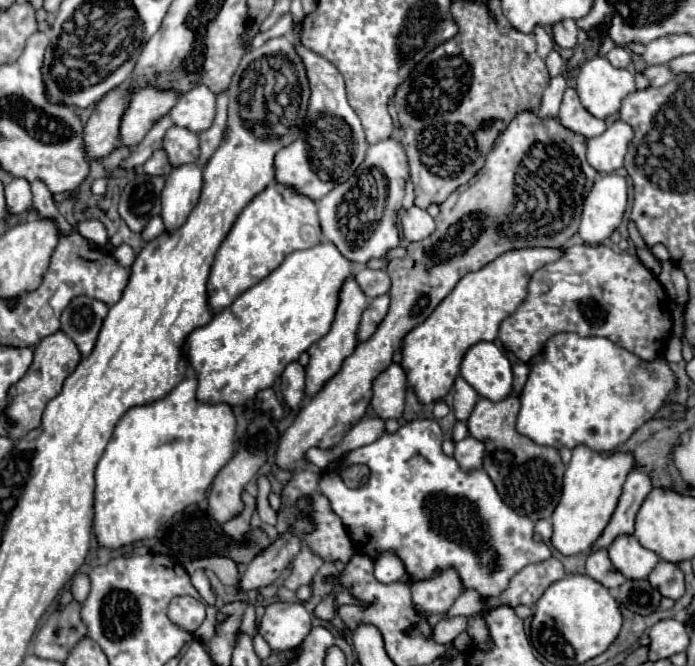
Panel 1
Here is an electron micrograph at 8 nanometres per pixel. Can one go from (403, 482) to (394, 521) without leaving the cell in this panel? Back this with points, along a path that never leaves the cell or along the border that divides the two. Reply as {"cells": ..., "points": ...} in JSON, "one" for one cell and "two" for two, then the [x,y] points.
{"cells":"one","points":[[386,488]]}

